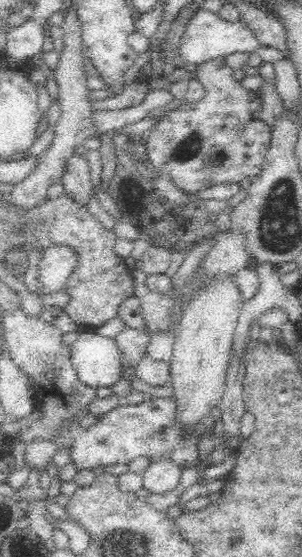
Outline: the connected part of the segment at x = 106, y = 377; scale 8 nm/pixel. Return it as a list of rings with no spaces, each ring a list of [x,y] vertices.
[[[79,333],[69,347],[71,367],[81,383],[91,389],[111,387],[119,379],[121,351],[117,339],[101,333]]]

